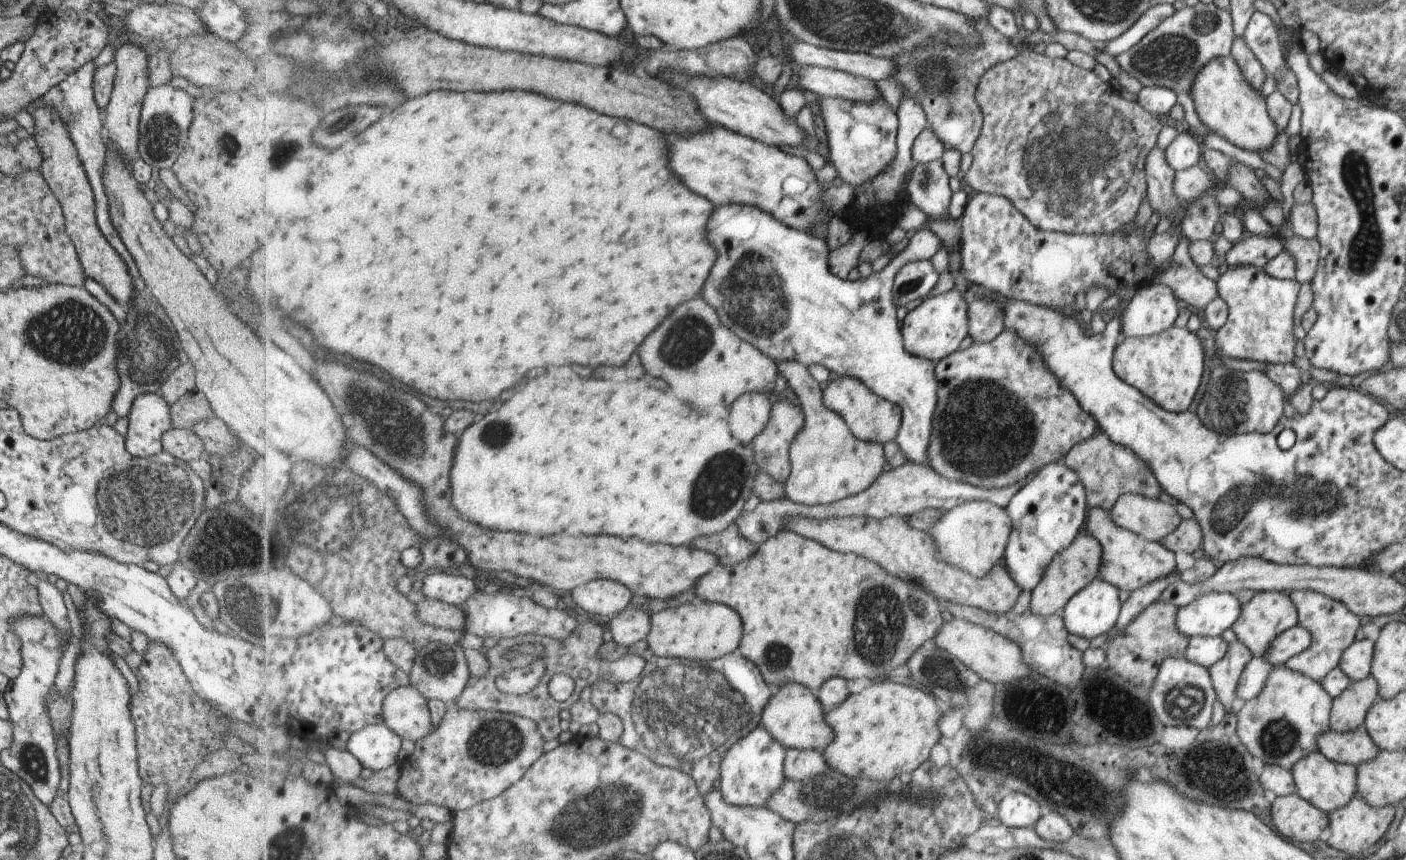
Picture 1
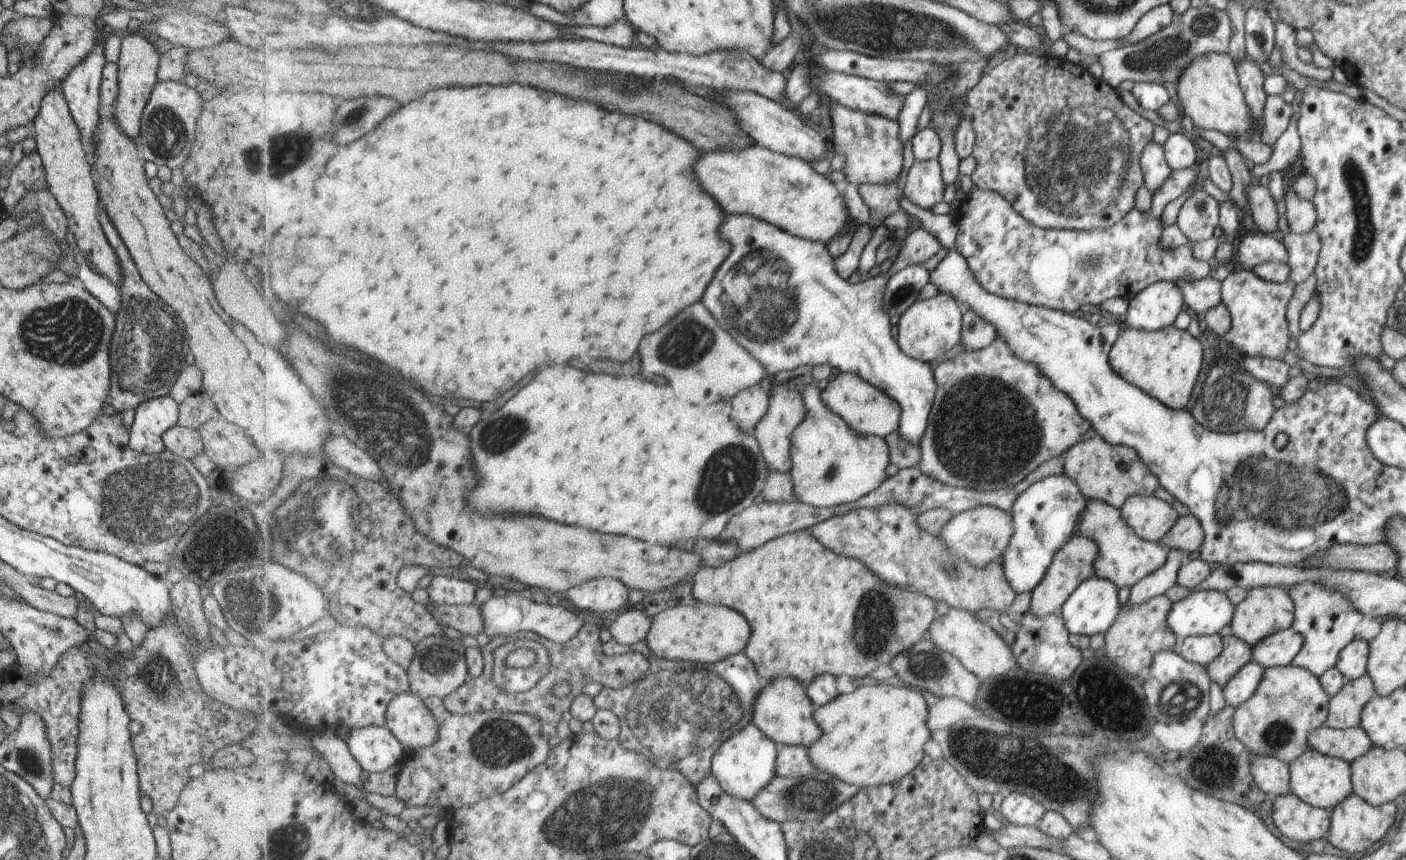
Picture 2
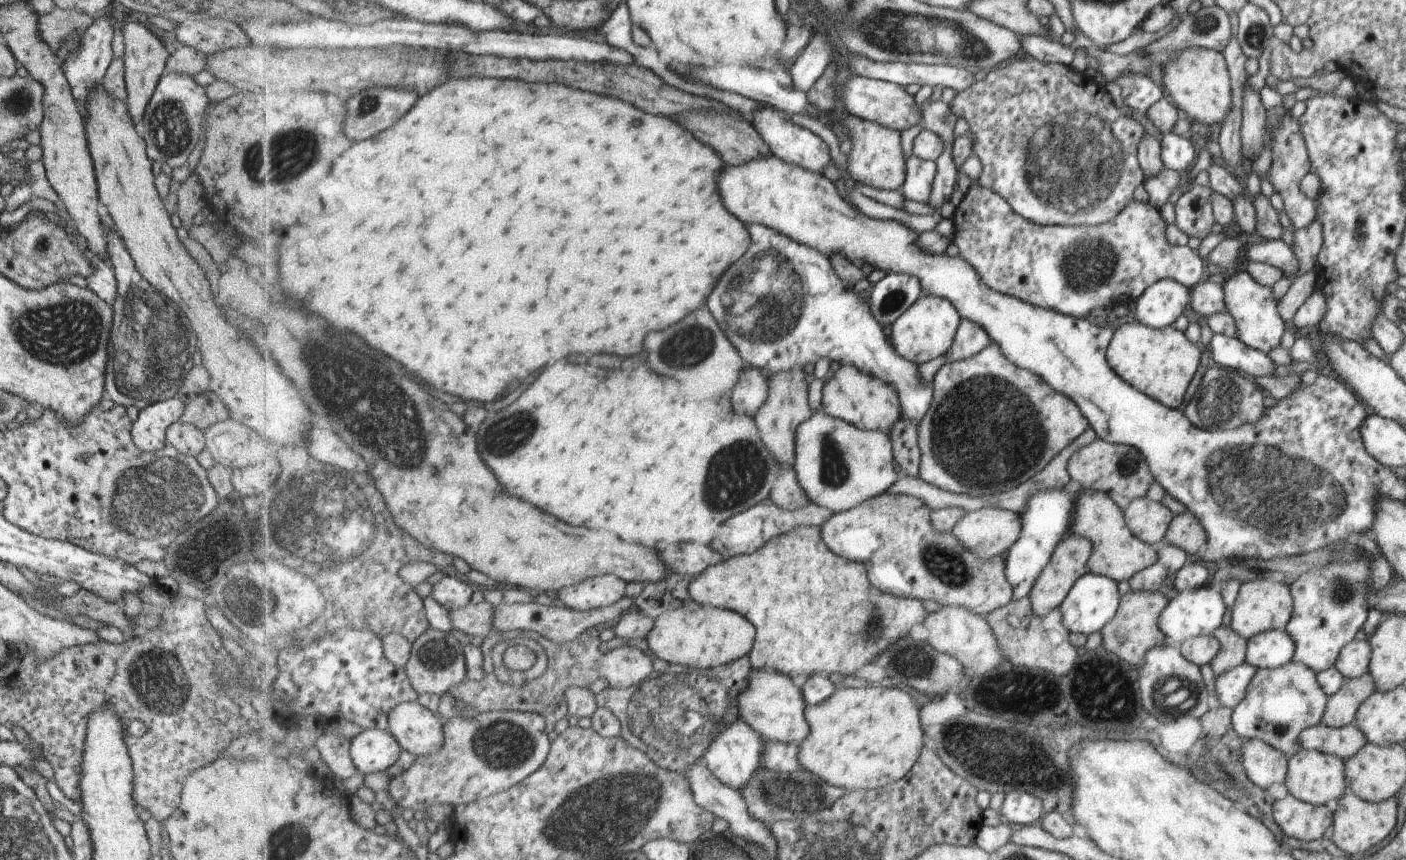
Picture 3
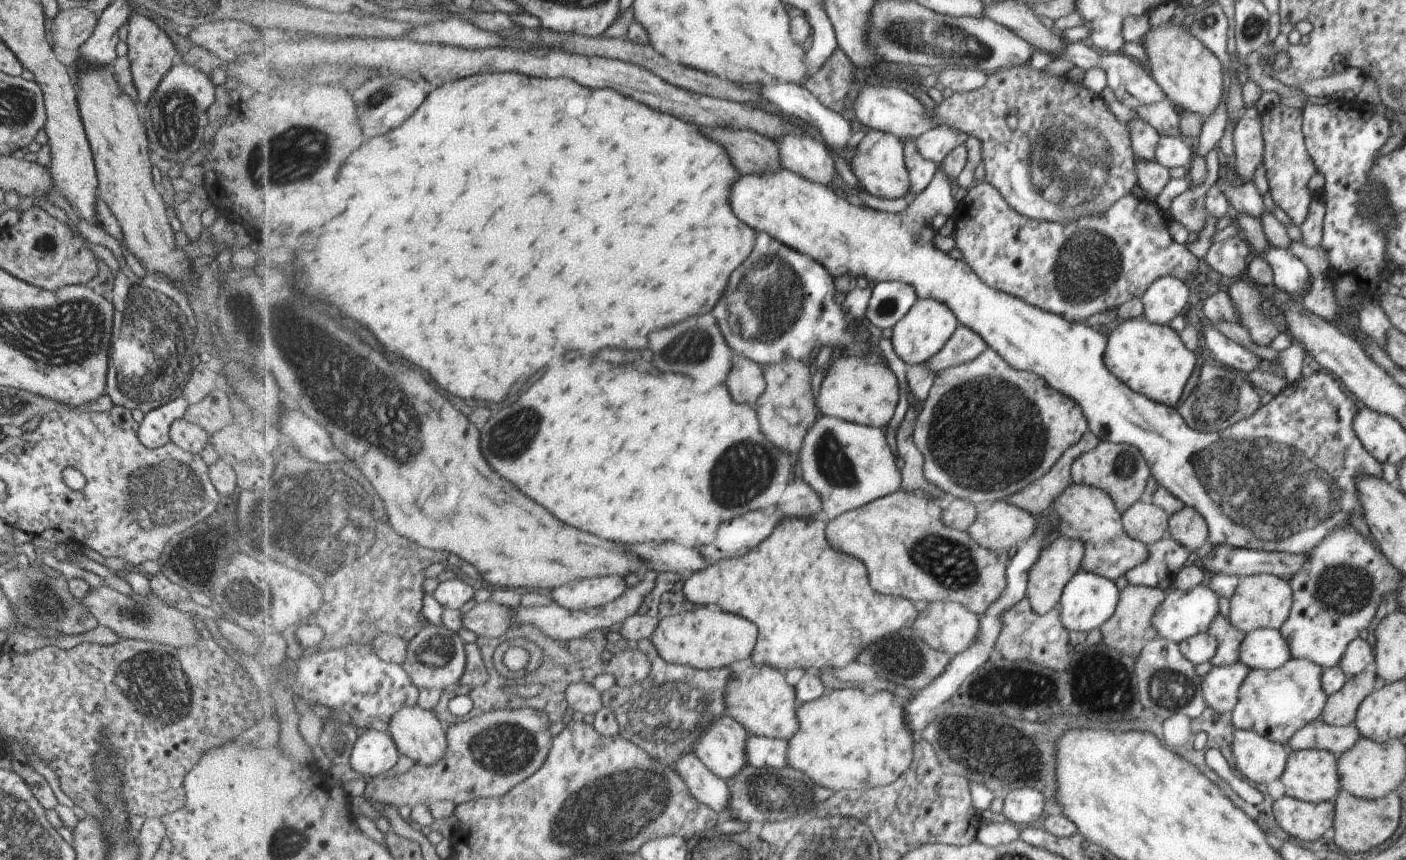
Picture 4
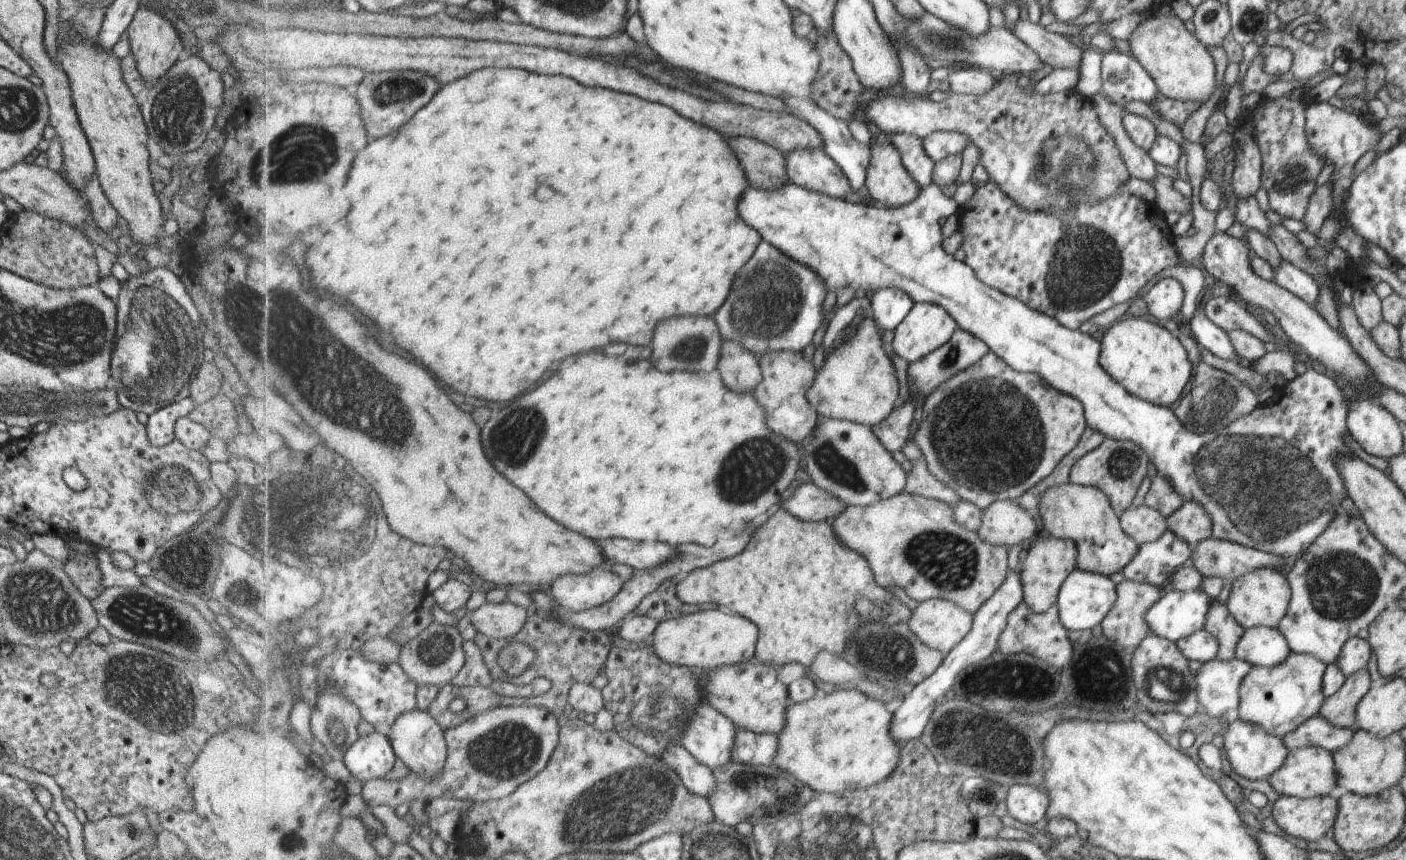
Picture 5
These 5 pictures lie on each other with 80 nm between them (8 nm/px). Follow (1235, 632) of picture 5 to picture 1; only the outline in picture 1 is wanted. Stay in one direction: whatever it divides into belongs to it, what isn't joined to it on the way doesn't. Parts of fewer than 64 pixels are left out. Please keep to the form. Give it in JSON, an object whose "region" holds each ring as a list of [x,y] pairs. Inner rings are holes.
{"region":[[[1236,639],[1227,643],[1227,654],[1219,662],[1207,668],[1215,696],[1224,706],[1225,712],[1231,710],[1231,702],[1236,698],[1236,684],[1239,682],[1245,665],[1252,657],[1249,649]]]}

